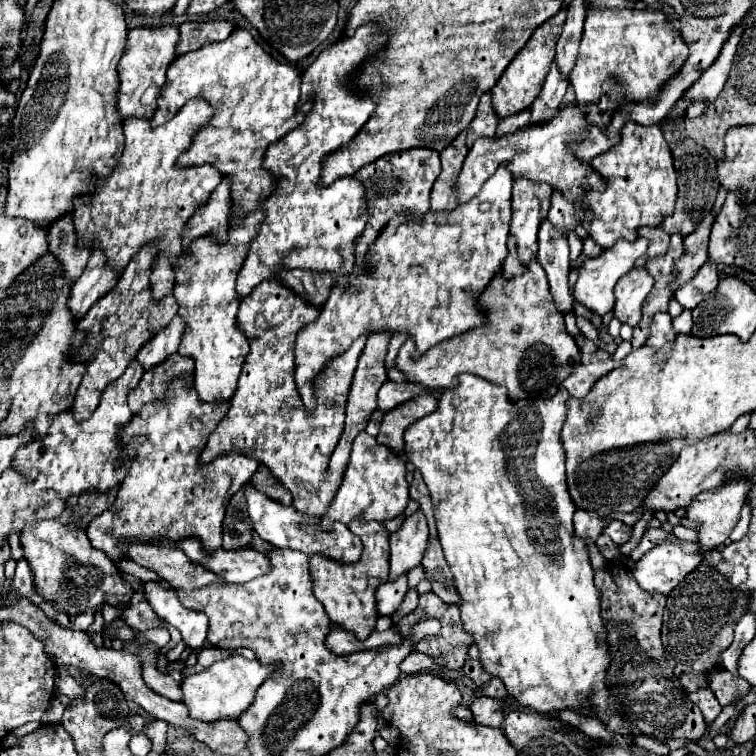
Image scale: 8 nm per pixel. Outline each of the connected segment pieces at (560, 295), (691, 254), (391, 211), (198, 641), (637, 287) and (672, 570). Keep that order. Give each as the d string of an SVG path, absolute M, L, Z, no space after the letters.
M545 220L539 228L539 264L543 266L549 278L549 290L561 314L573 312L573 296L567 284L571 270L567 264L567 256L569 256L567 238L559 236L553 224Z
M707 214L705 220L699 224L699 228L689 234L685 240L683 240L683 256L675 262L675 284L671 284L671 290L675 292L677 288L681 288L685 282L689 282L695 272L707 262L707 244L709 244L709 232L711 232L711 222L713 222L713 216Z
M413 148L407 152L381 156L379 160L363 166L355 174L355 178L365 188L365 202L367 202L367 212L369 212L367 228L355 238L355 266L359 270L363 270L363 272L367 270L369 246L379 238L383 228L393 220L393 216L397 212L419 218L429 210L429 194L431 194L431 188L439 174L441 174L439 154L433 150L427 150L427 148Z
M147 582L143 586L143 592L145 592L147 602L155 610L155 614L181 632L183 642L189 650L197 650L203 646L207 638L207 628L209 628L207 616L203 616L203 612L187 610L179 602L175 592L165 590L155 582Z
M633 268L615 284L613 314L621 324L637 326L641 320L641 306L649 296L655 280L645 268Z
M661 544L649 550L631 568L631 572L635 582L645 592L659 592L667 596L699 564L699 556L683 554L683 550L677 544Z

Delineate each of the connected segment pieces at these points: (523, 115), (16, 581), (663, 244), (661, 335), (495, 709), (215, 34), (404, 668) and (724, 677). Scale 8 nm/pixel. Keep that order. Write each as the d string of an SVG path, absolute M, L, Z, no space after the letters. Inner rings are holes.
M529 110L527 112L519 112L519 116L509 116L507 120L499 122L499 128L495 132L495 136L507 136L507 134L515 134L517 130L525 128L529 124Z
M25 560L17 562L17 572L15 572L15 578L13 578L13 584L11 584L11 594L9 594L9 600L13 600L13 602L19 600L19 598L27 598L35 606L45 602L33 590L33 574L31 574L31 568L29 568L29 564Z
M661 226L639 228L639 236L649 240L649 248L647 248L645 256L655 256L655 254L661 254L663 250L669 248L669 236L663 232Z
M667 312L663 314L655 314L653 324L651 324L651 336L647 338L647 346L653 348L661 348L665 344L671 344L675 340L675 330L671 324L671 316Z
M481 696L471 702L469 706L471 718L475 724L481 726L491 726L491 728L501 728L503 724L503 702L501 700L491 700L487 696Z
M219 20L219 22L209 22L209 24L201 24L201 22L185 22L179 26L179 42L175 48L177 56L183 56L187 52L199 50L207 44L213 42L223 42L229 34L233 32L233 24Z
M411 652L403 662L401 662L401 672L403 674L415 674L415 672L425 672L431 670L431 658L423 652Z
M719 670L711 676L711 690L721 706L729 706L739 702L741 696L745 696L751 690L751 686L747 684L747 680L731 676L725 670Z

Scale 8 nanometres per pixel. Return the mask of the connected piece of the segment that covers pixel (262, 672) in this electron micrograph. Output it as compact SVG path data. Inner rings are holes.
M229 656L227 660L215 662L213 666L209 666L207 670L187 676L181 682L183 688L183 696L185 696L185 706L189 708L191 716L195 720L203 720L203 722L217 722L221 718L229 718L229 720L239 720L239 716L253 704L255 700L255 692L257 688L279 668L279 664L271 664L271 666L263 666L257 660L247 660L243 656Z

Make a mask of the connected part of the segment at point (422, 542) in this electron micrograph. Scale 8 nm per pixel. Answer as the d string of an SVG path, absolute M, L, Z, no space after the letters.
M421 510L407 516L397 532L389 536L391 542L391 572L389 580L397 580L411 568L421 564L423 552L427 548L427 520Z

